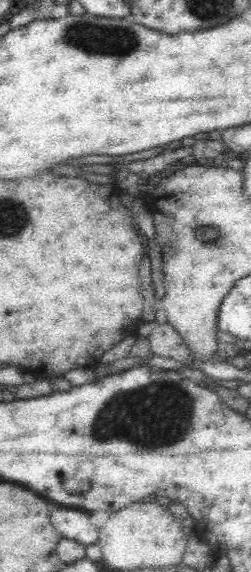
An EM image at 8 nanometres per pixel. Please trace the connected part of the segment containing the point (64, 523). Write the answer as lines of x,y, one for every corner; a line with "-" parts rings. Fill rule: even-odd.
51,505
49,507
49,522
53,524
57,533
61,535
62,538
69,538
78,540
81,545
91,545
93,541
98,541
98,531
99,527
95,526
91,519
89,519
90,513
76,509
75,507

